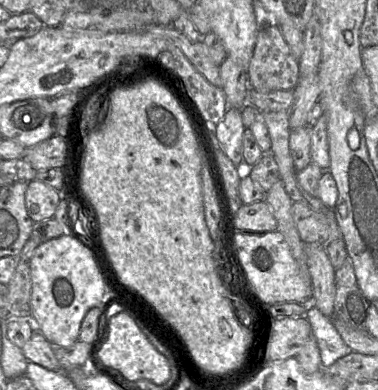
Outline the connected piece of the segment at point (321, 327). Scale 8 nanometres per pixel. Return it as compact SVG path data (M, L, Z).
M308 305L305 317L311 324L319 350L322 368L328 368L347 356L352 349L343 341L332 319L323 315L314 305Z

